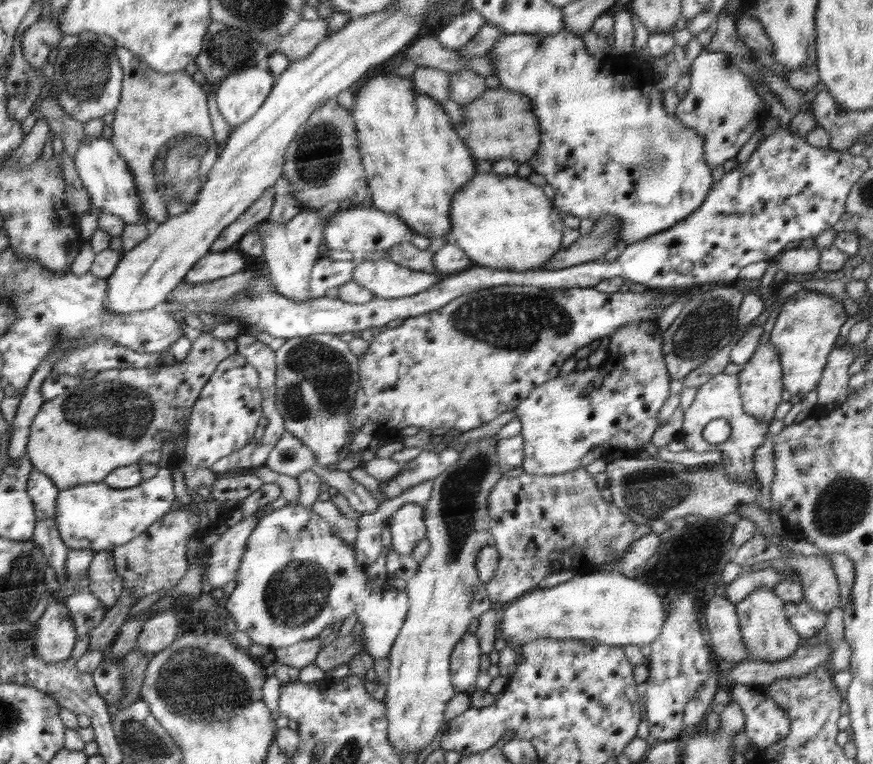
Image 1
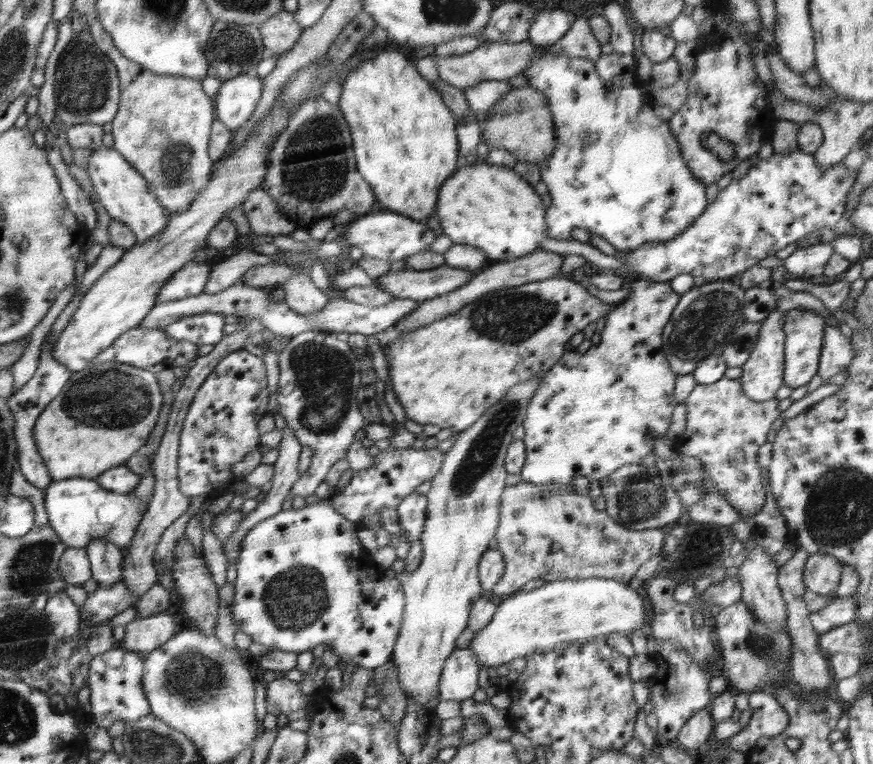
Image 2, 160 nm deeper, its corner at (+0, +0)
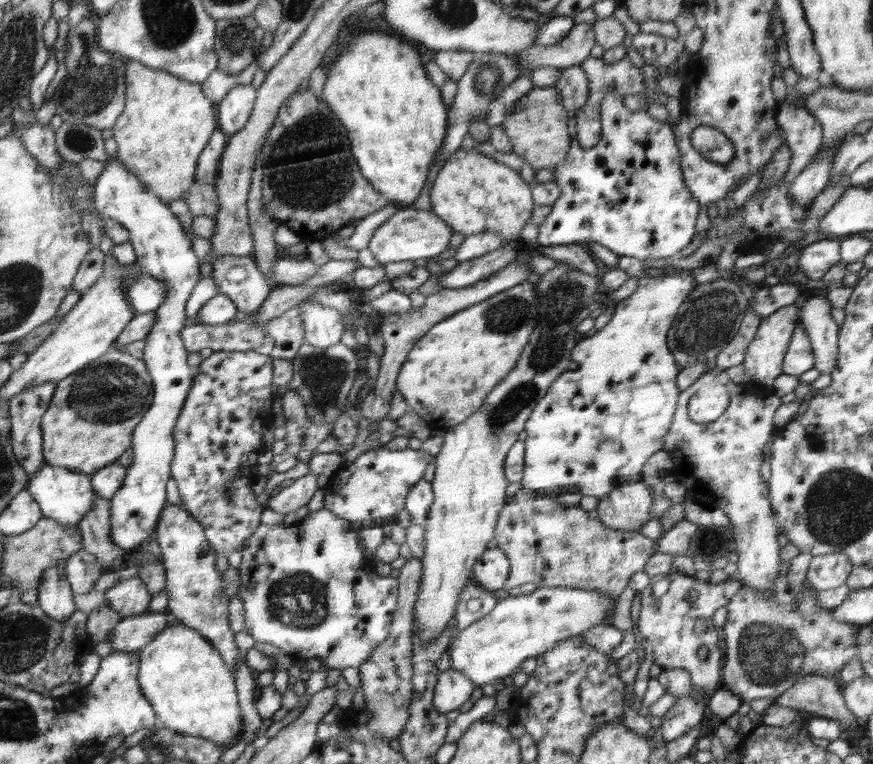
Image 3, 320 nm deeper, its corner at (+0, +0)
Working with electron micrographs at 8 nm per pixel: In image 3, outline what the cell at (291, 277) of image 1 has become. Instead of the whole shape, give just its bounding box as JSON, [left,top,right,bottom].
[300,300,345,350]

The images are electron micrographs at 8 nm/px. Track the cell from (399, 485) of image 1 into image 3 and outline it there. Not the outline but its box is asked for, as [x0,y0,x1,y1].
[321,448,434,531]

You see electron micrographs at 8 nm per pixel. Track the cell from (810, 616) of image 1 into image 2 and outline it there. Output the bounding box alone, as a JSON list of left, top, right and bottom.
[810,597,856,636]

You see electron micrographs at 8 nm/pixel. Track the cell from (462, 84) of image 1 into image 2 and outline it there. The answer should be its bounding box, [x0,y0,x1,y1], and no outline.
[463,80,514,122]

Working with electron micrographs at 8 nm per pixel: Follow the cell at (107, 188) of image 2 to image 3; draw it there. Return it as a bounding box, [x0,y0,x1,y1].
[94,156,201,552]

